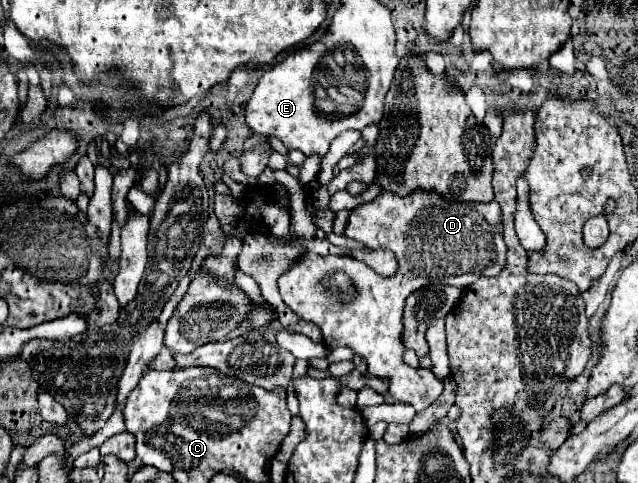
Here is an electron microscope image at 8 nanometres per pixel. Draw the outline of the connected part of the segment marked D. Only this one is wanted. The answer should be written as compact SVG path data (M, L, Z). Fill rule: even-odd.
M381 193L371 203L351 211L345 235L367 247L391 249L399 259L397 277L379 277L371 273L371 267L351 256L305 253L293 269L279 277L279 291L285 305L295 315L321 329L325 345L331 349L353 349L355 355L367 361L371 375L389 379L389 391L395 399L421 413L441 395L443 381L435 379L429 369L413 369L401 361L405 351L401 343L405 299L425 285L443 283L465 289L477 275L497 275L505 265L507 253L501 227L501 209L497 201L453 203L441 199L441 195L409 195L397 199L397 195ZM335 271L345 271L355 281L357 295L353 301L340 300L323 287L325 275Z

